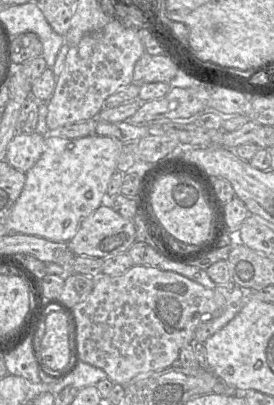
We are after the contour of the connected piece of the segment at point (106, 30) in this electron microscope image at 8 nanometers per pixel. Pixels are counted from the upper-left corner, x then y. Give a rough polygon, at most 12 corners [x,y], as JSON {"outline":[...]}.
{"outline":[[112,18],[71,46],[49,133],[96,120],[132,83],[138,32]]}

